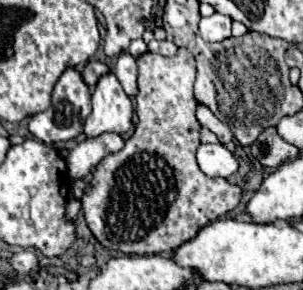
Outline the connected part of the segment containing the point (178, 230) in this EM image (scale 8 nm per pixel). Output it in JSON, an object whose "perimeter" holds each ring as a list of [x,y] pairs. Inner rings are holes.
{"perimeter":[[[180,48],[178,54],[170,58],[154,52],[144,52],[136,60],[138,124],[134,128],[134,134],[126,140],[124,148],[106,156],[106,160],[98,164],[96,176],[84,190],[80,202],[86,224],[102,246],[120,250],[124,254],[172,254],[174,248],[178,248],[186,240],[192,240],[200,228],[234,210],[240,202],[240,186],[228,182],[226,178],[208,178],[196,164],[194,154],[200,146],[200,124],[194,116],[198,106],[192,92],[196,80],[194,56],[186,48]]]}

